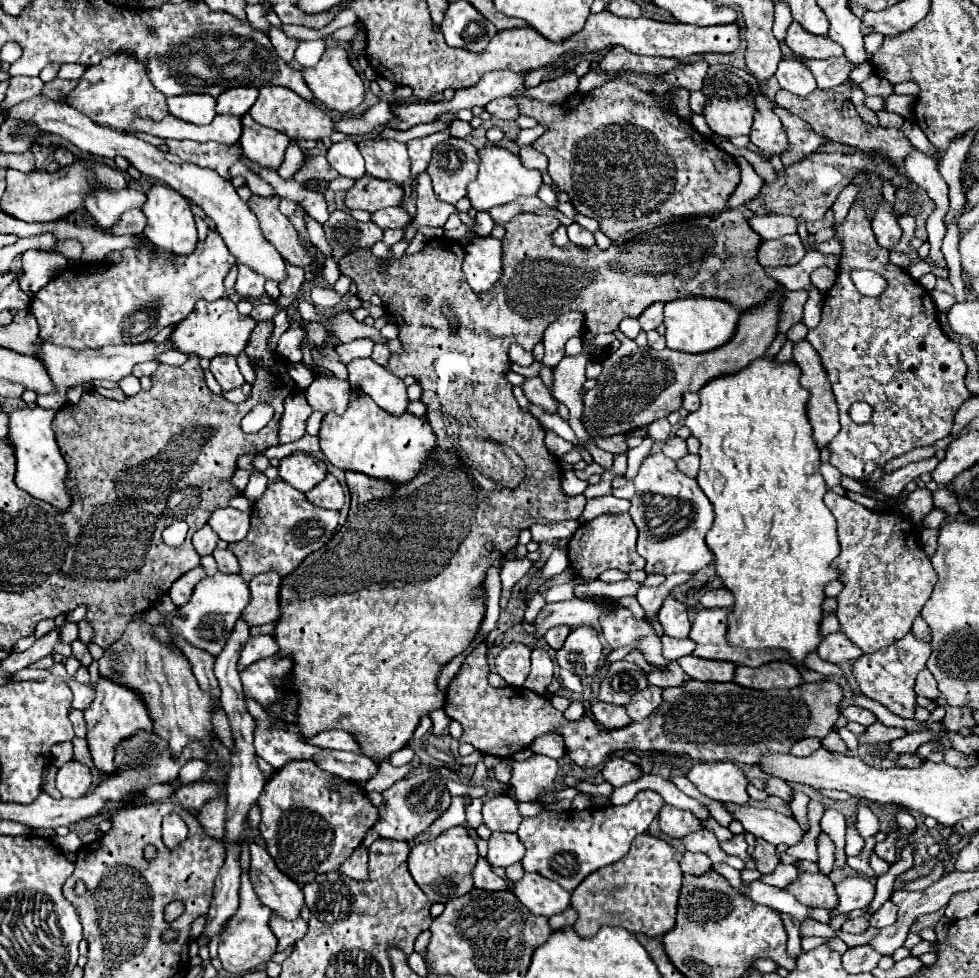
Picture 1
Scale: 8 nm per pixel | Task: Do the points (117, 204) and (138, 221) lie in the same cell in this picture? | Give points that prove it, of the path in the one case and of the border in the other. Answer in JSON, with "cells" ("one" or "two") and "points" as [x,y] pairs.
{"cells":"two","points":[[107,230],[115,226],[115,224],[119,222],[120,217],[126,211],[129,211],[130,209],[142,210]]}

